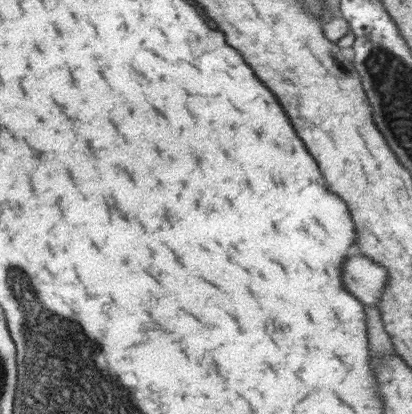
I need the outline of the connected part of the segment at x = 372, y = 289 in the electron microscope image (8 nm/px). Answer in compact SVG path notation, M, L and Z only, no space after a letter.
M356 253L349 255L344 262L344 289L364 305L376 306L388 279L384 266Z

